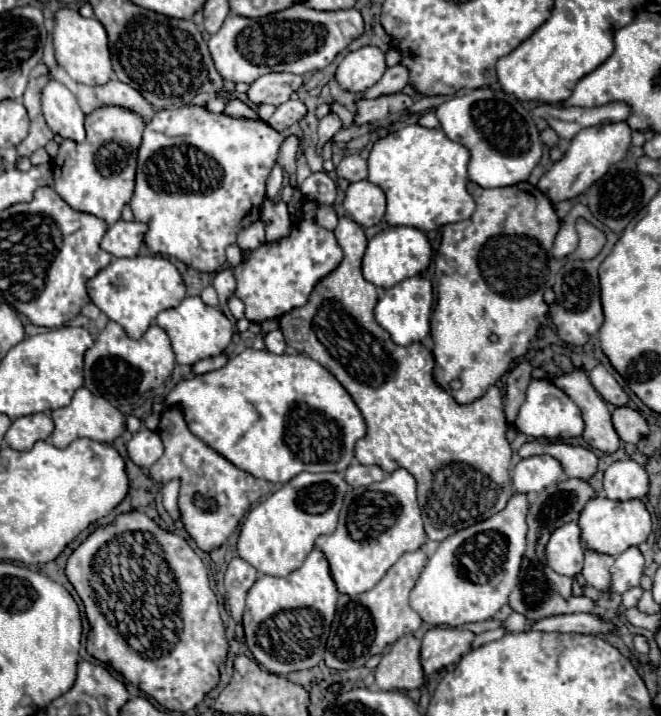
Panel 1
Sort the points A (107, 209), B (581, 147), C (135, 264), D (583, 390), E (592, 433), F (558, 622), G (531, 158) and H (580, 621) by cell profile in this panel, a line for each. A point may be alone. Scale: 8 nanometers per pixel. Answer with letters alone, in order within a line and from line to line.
A
B
C
D E
F H
G

